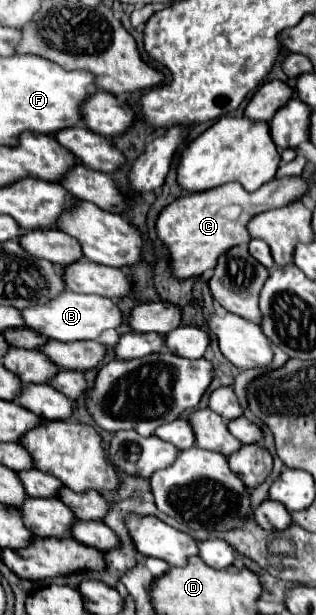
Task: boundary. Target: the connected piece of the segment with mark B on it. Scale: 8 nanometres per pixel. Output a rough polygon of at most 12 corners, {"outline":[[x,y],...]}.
{"outline":[[61,292],[21,310],[27,328],[61,342],[121,324],[109,298]]}

